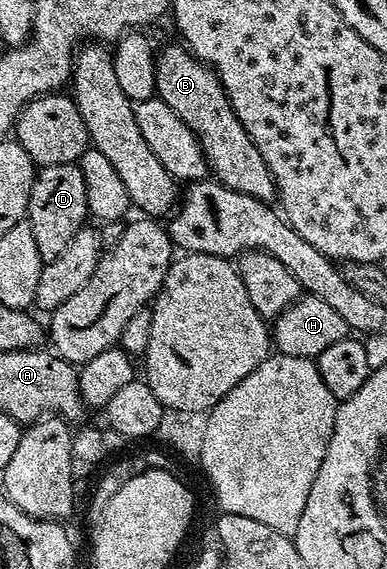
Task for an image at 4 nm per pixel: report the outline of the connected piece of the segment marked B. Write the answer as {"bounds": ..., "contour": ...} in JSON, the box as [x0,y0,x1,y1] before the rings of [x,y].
{"bounds":[157,43,275,200],"contour":[[[178,43],[160,48],[157,56],[157,95],[196,132],[216,182],[256,199],[272,200],[275,184],[271,169],[241,124],[216,70],[202,63],[188,46]]]}

